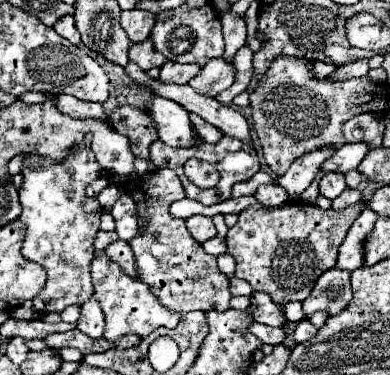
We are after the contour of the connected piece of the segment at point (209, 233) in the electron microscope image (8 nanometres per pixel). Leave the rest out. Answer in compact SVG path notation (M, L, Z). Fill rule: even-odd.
M194 215L194 217L186 219L186 225L188 225L190 235L192 235L198 243L204 243L204 241L216 237L216 227L214 227L214 223L212 223L210 217Z

